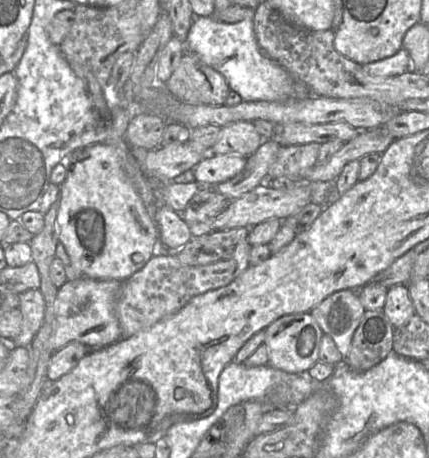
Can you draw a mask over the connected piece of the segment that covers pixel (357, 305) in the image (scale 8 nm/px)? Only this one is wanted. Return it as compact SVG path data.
M344 289L326 297L310 311L310 314L323 334L333 339L338 351L345 358L364 312L365 308L357 291Z

